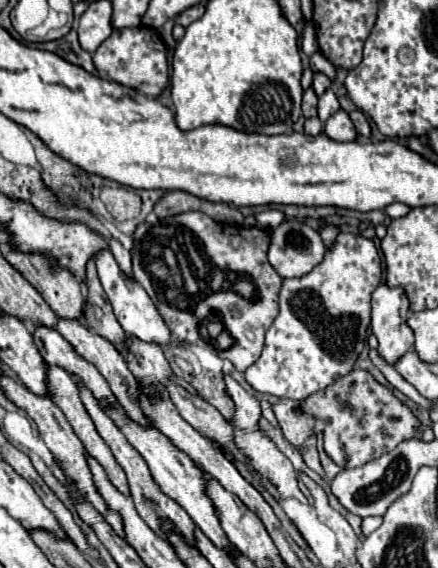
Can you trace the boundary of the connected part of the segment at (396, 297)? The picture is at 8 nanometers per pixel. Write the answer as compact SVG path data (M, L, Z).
M382 283L372 293L372 333L380 343L382 357L390 365L414 347L414 331L406 323L408 317L410 301L402 287Z

